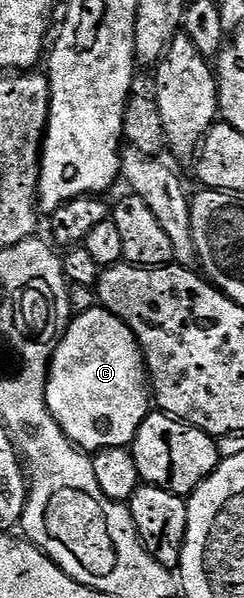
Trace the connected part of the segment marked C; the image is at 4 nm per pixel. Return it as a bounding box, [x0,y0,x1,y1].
[47,306,149,454]

